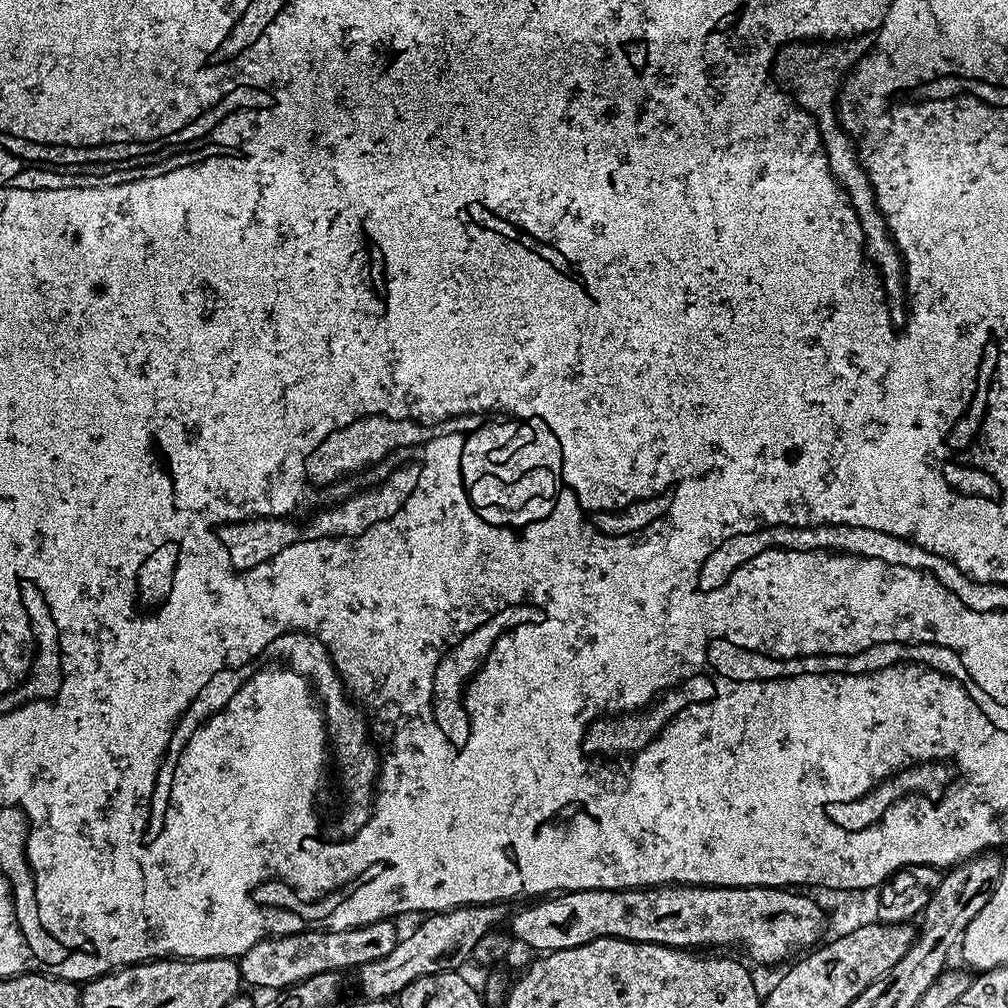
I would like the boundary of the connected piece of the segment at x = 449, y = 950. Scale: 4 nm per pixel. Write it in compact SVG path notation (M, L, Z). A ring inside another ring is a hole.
M507 903L467 904L452 908L449 912L434 912L423 917L424 920L409 936L401 935L394 950L378 962L366 962L355 969L356 984L360 987L364 1000L387 1000L399 997L400 991L410 982L423 976L456 970L469 959L474 944L488 932L497 931L500 924L509 919L510 908Z

